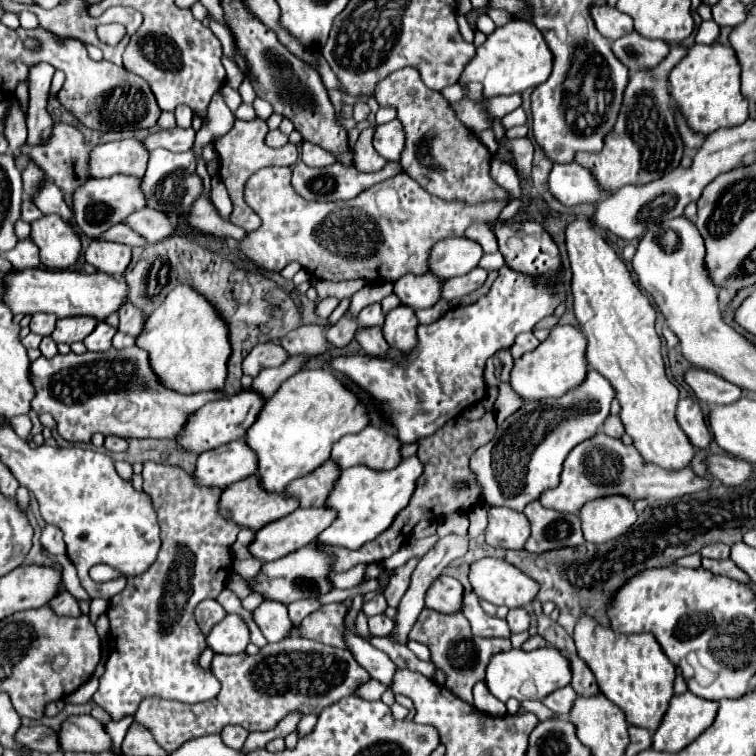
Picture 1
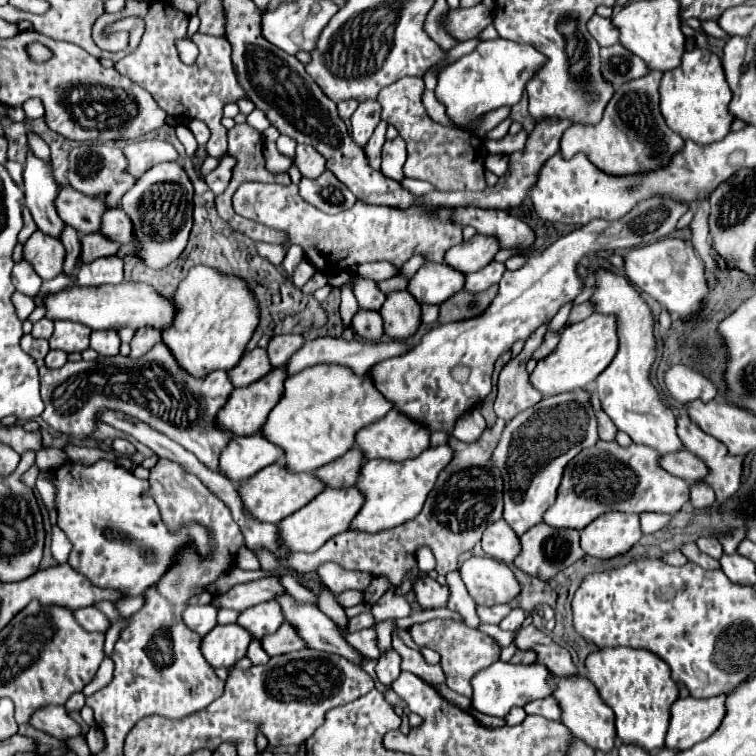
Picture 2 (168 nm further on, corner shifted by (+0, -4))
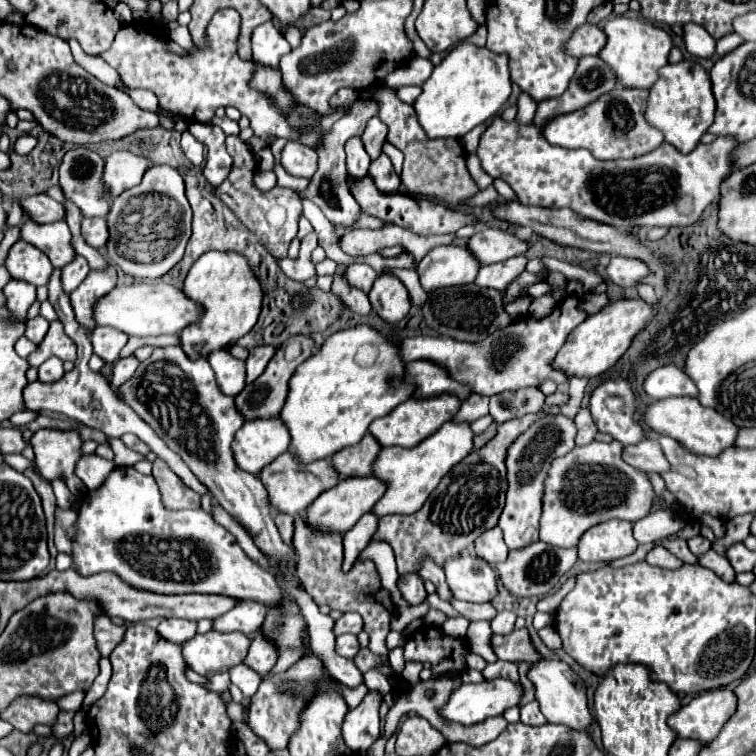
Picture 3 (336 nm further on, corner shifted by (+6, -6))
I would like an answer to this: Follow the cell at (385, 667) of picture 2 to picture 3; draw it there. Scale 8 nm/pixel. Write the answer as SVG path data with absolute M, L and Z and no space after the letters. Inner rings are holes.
M368 693L360 703L360 707L348 711L342 723L342 735L348 749L356 753L366 751L380 737L378 707L380 707L380 695Z

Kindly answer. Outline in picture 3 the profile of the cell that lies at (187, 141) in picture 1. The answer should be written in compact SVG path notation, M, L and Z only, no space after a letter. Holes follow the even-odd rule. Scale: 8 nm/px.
M118 151L106 157L102 183L108 189L108 197L114 199L114 195L120 195L122 191L138 185L148 167L150 163L146 159L128 151Z

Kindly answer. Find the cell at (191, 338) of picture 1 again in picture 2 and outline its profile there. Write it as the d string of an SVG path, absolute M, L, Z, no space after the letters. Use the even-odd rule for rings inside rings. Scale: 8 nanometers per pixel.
M204 265L192 267L178 285L172 305L174 321L162 331L162 343L174 353L174 359L178 359L178 365L182 365L186 373L206 377L206 373L214 369L230 371L238 365L258 325L258 303L242 279L226 277Z

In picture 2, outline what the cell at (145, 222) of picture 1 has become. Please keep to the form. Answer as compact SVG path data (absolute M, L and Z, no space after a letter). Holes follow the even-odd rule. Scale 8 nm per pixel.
M120 207L104 213L102 233L120 245L134 243L134 227L130 225L130 217L126 217L126 213Z

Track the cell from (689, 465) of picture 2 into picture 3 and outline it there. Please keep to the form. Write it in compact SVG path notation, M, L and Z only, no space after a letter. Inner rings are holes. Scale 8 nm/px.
M644 439L636 445L626 445L624 447L624 461L640 471L654 471L654 473L664 473L668 471L668 461L658 445L658 441Z

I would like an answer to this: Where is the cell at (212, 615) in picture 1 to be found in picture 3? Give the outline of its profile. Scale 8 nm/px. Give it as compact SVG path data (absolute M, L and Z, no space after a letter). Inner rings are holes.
M164 619L164 621L160 621L156 631L158 631L158 635L162 635L162 639L168 639L168 641L180 645L196 635L196 623L186 621L186 619Z

